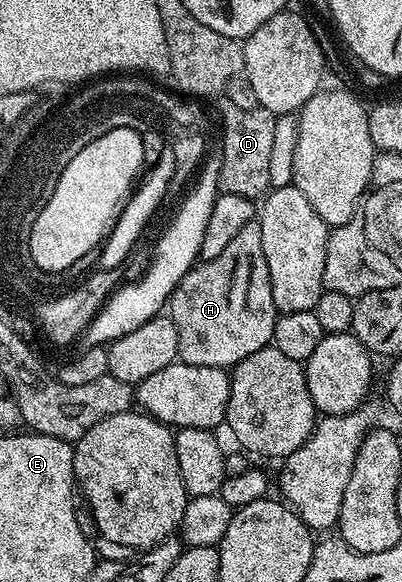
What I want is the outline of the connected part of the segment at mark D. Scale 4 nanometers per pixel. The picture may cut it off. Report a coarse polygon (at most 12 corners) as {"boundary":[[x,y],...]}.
{"boundary":[[222,112],[219,189],[257,201],[271,191],[276,117]]}

